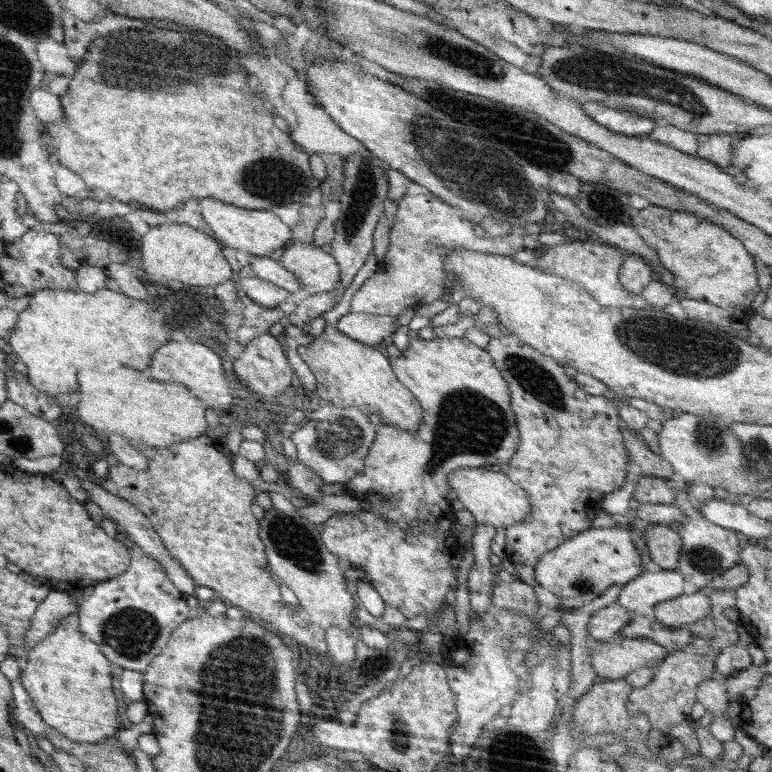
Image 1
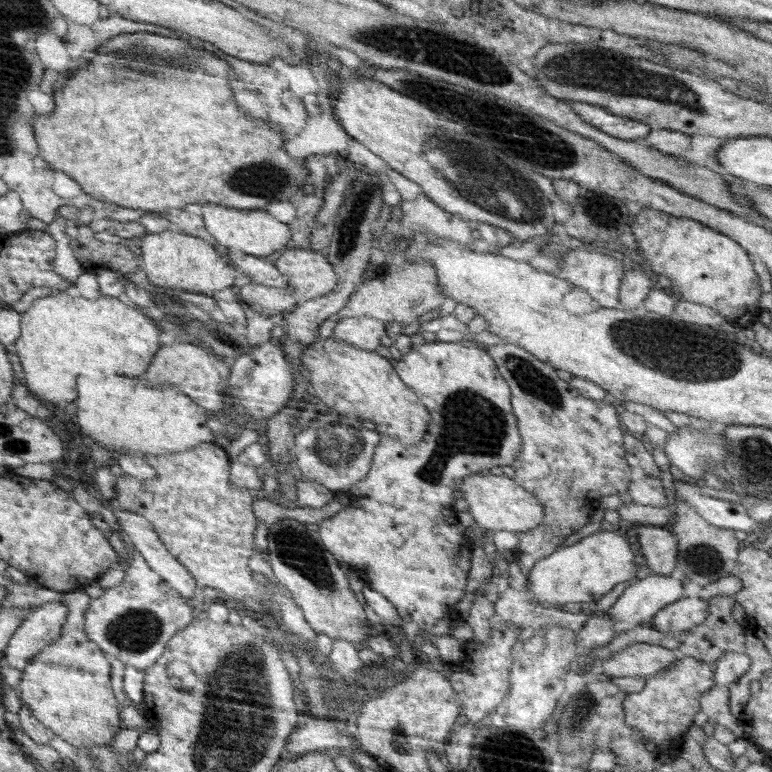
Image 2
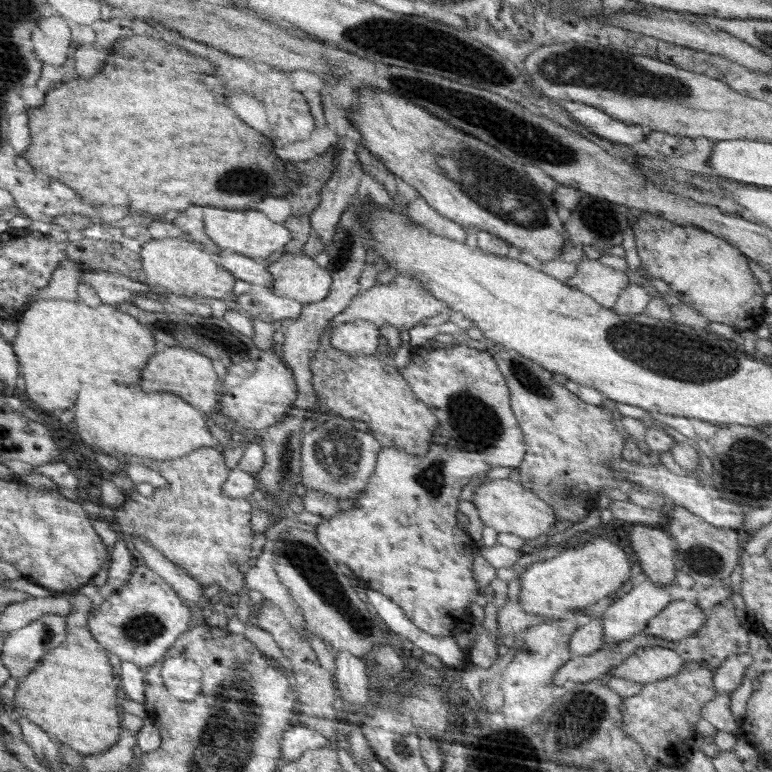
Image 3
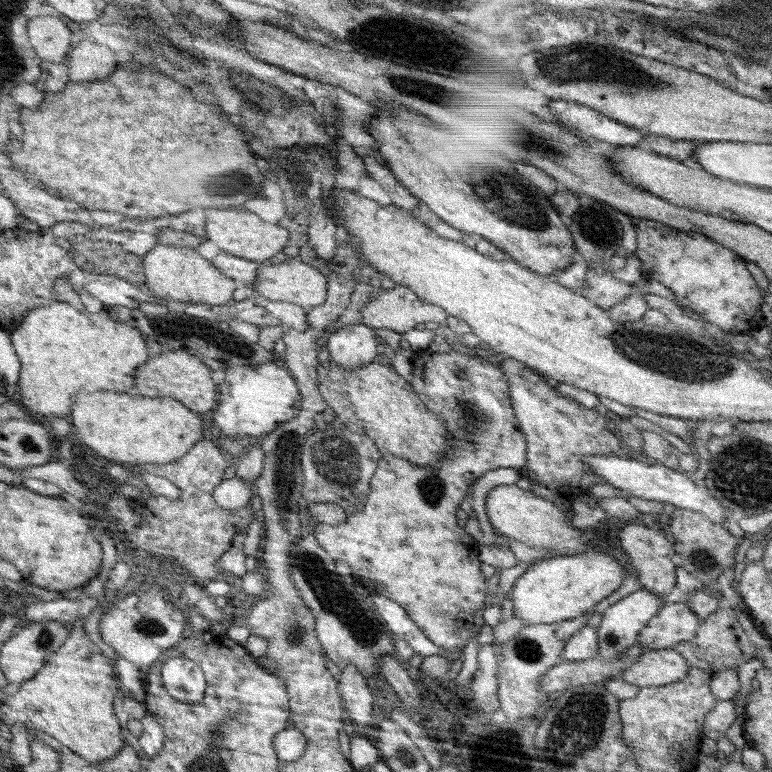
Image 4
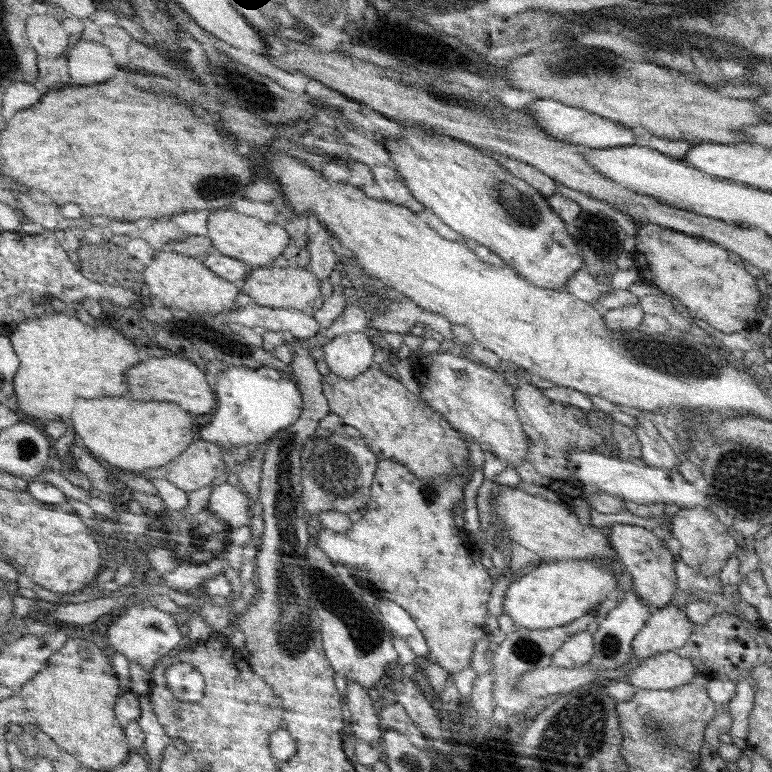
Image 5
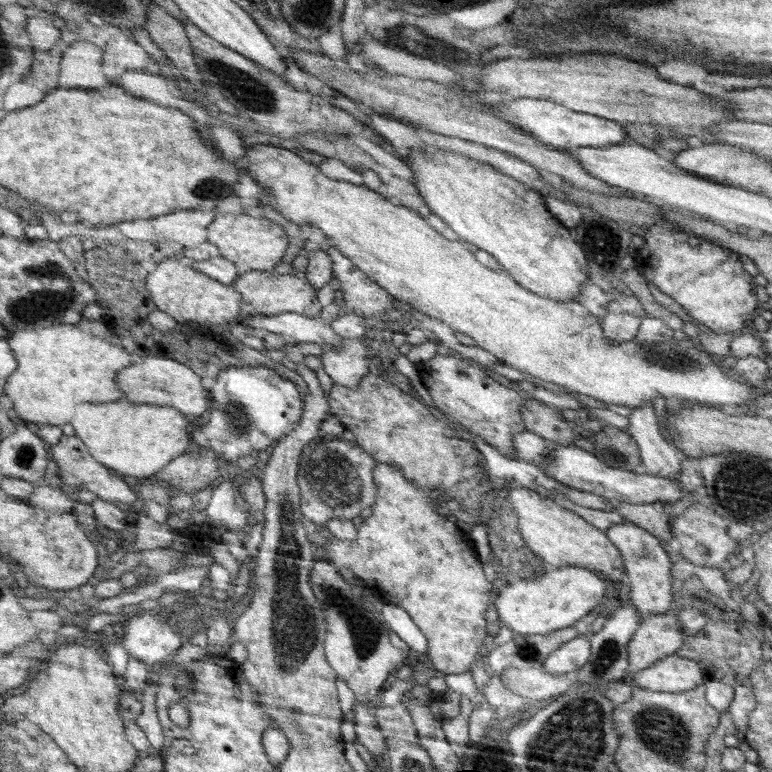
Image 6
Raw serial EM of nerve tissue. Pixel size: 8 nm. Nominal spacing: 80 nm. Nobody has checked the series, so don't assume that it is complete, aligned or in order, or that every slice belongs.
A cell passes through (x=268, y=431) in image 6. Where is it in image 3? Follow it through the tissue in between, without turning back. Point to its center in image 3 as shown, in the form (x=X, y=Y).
(x=259, y=394)

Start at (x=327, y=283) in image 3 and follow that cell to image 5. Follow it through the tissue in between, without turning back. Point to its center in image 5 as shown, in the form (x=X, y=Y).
(x=278, y=288)

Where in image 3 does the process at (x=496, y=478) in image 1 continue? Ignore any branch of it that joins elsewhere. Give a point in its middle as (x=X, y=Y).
(x=504, y=505)

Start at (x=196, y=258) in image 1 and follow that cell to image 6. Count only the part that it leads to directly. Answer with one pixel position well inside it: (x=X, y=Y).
(x=176, y=287)

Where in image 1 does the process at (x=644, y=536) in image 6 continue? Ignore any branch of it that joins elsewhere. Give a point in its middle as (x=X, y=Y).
(x=664, y=543)

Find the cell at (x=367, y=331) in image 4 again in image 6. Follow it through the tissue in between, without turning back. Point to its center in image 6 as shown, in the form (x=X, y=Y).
(x=347, y=364)

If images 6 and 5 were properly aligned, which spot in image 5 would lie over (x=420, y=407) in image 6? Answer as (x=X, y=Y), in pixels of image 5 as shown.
(x=420, y=407)

